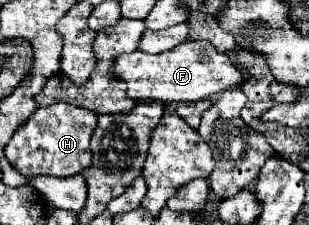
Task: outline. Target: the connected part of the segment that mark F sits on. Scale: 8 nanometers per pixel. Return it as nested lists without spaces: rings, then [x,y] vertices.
[[[186,40],[176,48],[162,54],[132,52],[116,58],[116,76],[126,80],[128,94],[132,100],[158,100],[164,104],[170,102],[196,102],[206,100],[228,88],[238,88],[246,74],[236,66],[228,54],[216,52],[208,40]]]

